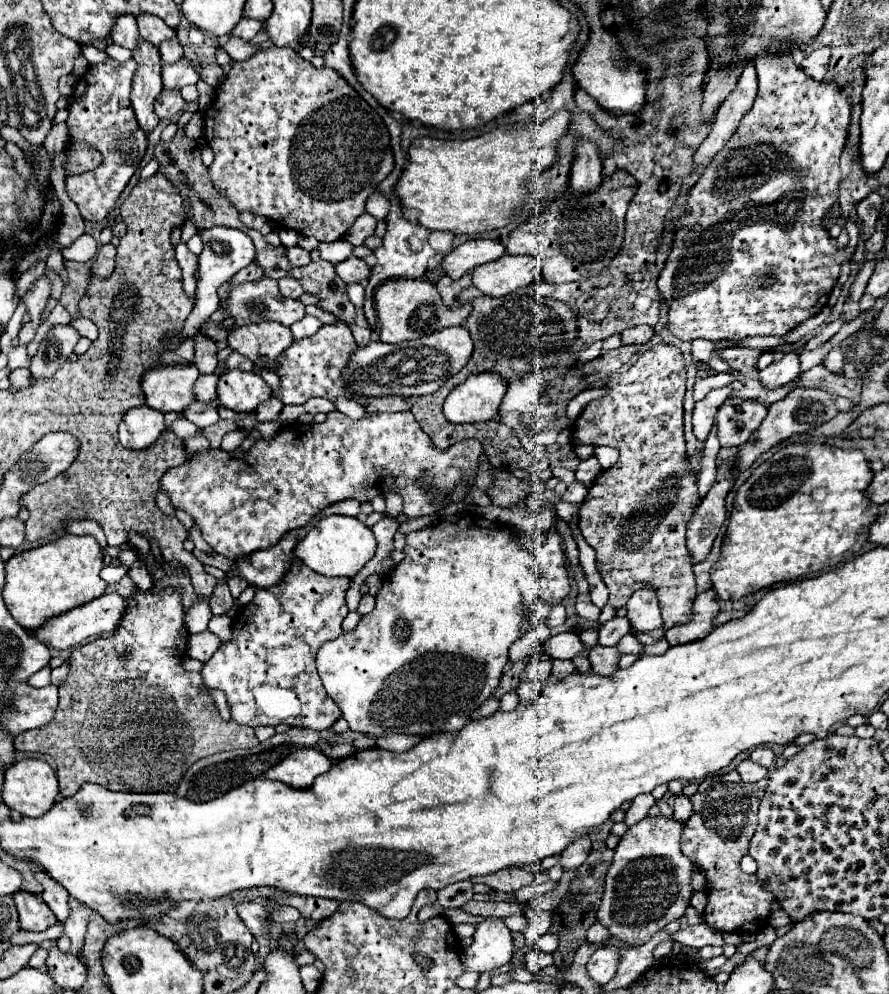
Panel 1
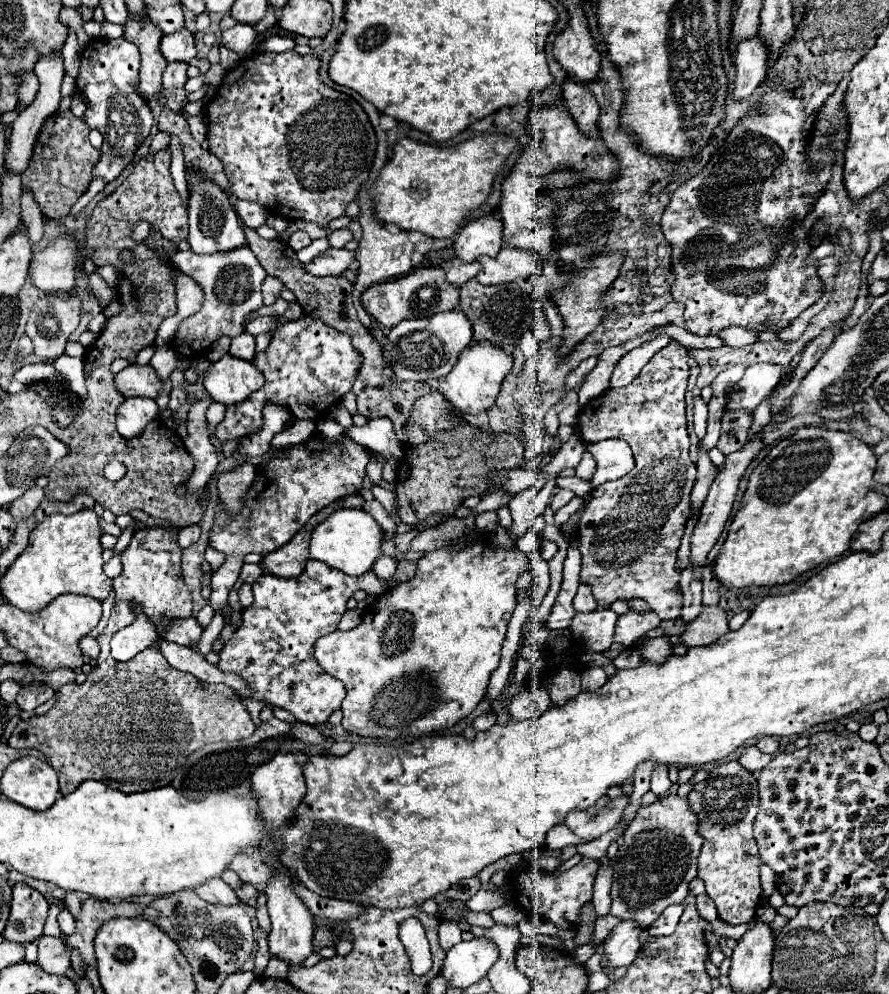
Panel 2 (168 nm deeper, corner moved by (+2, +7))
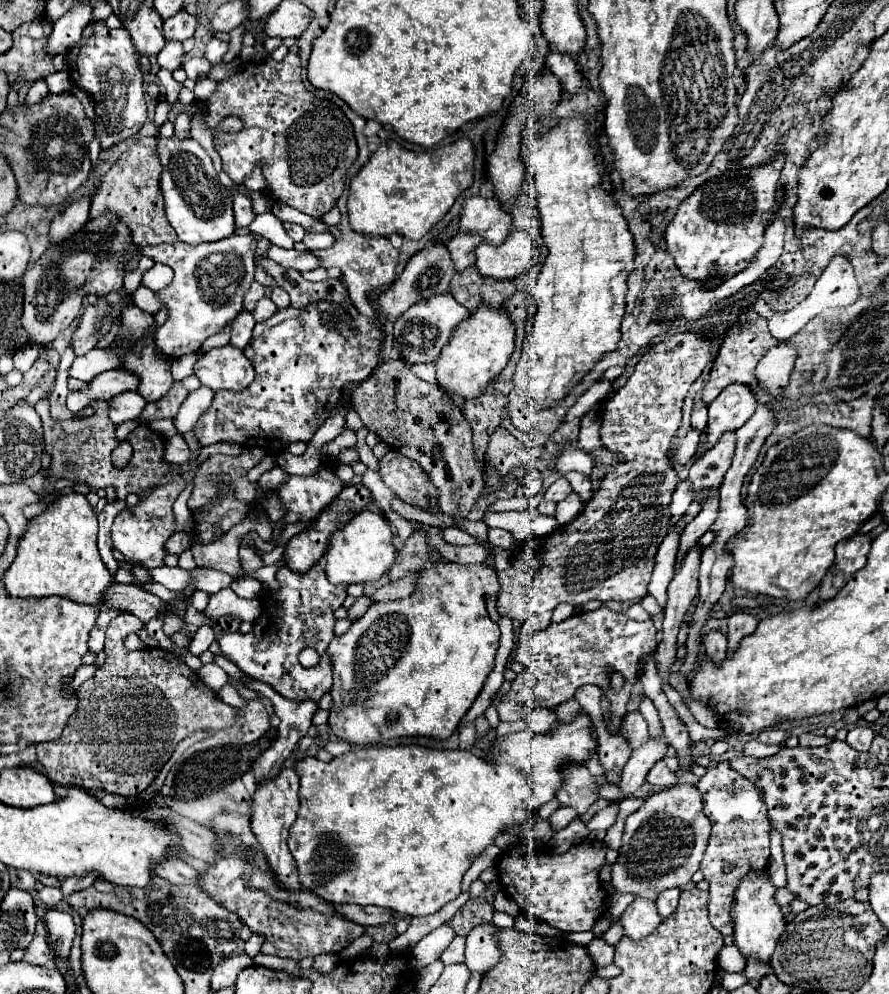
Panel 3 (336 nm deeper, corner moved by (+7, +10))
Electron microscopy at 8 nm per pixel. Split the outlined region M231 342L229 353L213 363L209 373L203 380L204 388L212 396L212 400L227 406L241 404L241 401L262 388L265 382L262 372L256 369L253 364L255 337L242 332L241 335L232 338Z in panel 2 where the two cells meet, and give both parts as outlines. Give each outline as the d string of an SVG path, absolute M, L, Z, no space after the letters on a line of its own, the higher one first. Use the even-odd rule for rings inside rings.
M242 332L241 335L232 338L231 342L230 356L253 362L255 357L255 337L251 337L249 333Z
M224 355L213 363L203 380L204 388L213 401L223 405L241 404L264 385L265 377L253 362Z

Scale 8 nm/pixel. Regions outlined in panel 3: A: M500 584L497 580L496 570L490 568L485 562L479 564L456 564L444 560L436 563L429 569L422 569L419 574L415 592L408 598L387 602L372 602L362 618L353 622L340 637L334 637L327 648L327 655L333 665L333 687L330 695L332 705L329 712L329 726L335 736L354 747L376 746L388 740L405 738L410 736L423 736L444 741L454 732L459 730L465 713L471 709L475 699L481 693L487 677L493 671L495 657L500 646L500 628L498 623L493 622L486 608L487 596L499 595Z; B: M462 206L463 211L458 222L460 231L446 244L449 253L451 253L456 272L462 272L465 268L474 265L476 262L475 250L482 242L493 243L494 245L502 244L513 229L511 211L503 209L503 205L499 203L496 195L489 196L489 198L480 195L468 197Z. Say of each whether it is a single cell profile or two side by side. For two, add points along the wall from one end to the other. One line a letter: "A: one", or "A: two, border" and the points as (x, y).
A: one
B: two, border (460, 231), (468, 230), (471, 233), (477, 233), (484, 241)

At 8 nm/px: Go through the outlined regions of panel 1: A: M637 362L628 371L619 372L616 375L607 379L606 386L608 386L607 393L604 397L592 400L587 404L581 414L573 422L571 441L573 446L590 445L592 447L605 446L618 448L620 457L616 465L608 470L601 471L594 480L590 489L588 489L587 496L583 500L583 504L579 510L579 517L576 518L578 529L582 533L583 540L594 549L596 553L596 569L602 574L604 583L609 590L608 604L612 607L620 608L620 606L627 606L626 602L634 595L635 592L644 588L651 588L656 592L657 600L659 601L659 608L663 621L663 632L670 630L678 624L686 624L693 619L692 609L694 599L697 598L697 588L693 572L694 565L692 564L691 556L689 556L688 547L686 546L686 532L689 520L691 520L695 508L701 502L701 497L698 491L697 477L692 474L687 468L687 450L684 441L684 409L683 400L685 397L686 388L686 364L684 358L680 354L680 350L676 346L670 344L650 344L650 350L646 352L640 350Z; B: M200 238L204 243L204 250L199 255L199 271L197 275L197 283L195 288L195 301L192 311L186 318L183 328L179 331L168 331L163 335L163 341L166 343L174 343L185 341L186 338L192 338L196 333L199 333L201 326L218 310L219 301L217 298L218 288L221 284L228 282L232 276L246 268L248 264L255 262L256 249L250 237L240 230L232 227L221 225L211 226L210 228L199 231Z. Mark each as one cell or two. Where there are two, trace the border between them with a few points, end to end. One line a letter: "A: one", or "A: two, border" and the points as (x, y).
A: one
B: one

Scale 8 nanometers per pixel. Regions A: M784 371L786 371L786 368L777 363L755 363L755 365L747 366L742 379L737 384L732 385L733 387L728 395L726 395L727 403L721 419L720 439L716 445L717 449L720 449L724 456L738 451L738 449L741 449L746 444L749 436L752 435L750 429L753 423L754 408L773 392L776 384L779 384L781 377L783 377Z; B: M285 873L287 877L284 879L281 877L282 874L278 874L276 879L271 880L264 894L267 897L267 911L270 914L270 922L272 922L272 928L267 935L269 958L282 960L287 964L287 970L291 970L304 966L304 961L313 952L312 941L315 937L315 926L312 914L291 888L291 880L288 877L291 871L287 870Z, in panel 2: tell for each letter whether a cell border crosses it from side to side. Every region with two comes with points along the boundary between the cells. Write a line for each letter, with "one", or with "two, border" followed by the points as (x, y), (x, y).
A: two, border (726, 408), (747, 408), (752, 412)
B: one

